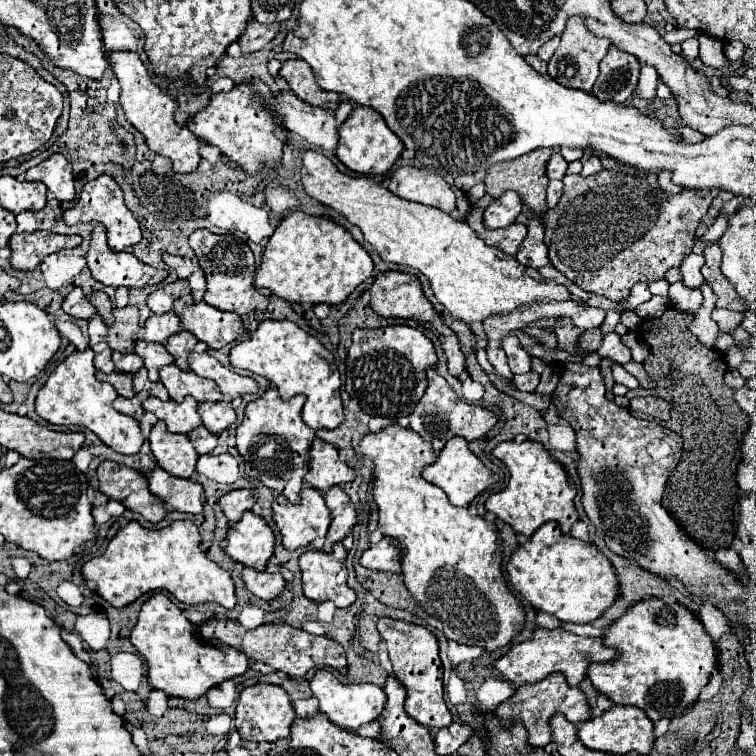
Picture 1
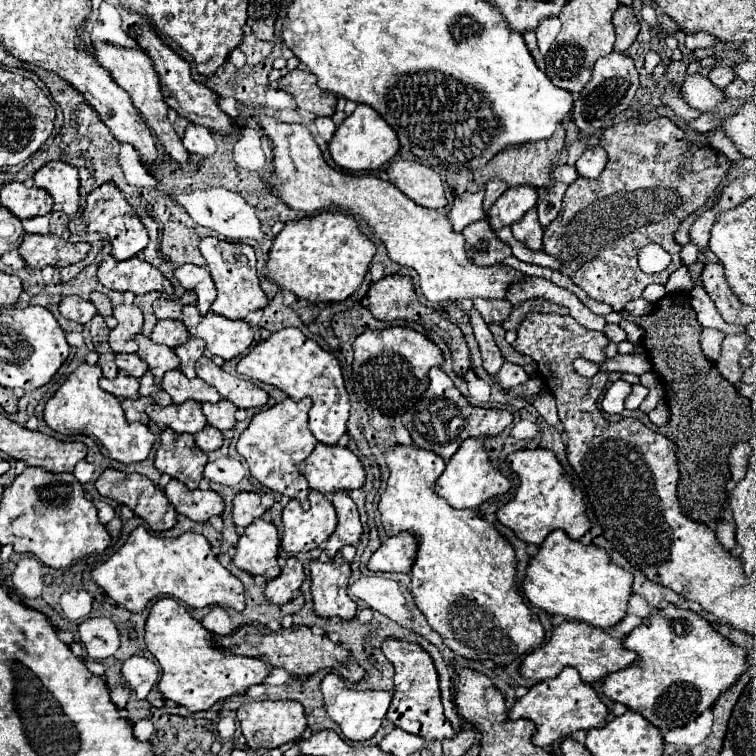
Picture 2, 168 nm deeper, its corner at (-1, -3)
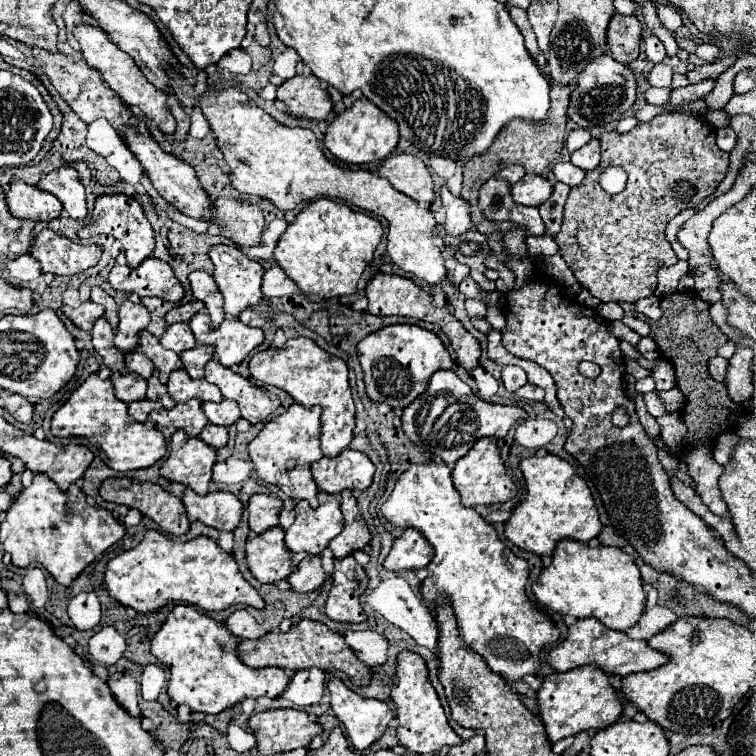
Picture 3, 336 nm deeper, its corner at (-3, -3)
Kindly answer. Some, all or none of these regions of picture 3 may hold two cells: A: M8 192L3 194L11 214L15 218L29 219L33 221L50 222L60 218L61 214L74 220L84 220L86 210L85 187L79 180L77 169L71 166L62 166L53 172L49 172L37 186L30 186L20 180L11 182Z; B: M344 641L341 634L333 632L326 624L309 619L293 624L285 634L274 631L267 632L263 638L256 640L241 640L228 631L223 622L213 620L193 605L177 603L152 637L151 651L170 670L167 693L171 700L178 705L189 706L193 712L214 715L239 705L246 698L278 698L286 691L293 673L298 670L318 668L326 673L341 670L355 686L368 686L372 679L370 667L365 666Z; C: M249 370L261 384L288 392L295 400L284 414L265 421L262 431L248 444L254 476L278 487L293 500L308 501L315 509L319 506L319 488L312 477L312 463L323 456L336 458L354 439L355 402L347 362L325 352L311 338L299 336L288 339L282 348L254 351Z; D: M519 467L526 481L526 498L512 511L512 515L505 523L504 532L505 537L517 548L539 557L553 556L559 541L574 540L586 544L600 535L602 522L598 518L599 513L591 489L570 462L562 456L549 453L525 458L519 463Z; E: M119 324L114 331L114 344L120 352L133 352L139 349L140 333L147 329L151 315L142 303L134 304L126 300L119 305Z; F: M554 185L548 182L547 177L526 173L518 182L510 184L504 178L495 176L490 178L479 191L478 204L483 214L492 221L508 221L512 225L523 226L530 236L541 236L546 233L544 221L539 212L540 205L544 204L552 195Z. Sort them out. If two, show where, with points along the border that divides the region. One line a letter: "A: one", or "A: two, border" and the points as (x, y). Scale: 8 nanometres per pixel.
A: two, border (36, 187), (51, 193), (61, 203), (63, 213)
B: two, border (241, 640), (236, 651), (238, 656), (250, 667), (276, 666), (293, 672)
C: two, border (295, 403), (309, 407), (316, 404), (321, 409), (319, 440), (323, 455)
D: one
E: one
F: two, border (513, 184), (510, 193), (518, 203), (538, 207)

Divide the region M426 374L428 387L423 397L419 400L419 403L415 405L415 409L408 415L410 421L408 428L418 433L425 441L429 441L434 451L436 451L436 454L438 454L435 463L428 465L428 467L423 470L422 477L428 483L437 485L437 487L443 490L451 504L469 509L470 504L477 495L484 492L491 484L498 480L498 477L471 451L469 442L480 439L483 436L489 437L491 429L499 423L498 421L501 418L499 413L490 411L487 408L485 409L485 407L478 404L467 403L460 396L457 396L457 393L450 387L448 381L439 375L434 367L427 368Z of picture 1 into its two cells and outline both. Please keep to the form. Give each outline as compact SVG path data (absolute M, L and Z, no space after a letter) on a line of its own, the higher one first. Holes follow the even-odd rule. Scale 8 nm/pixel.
M434 367L427 368L428 387L415 409L408 415L410 424L408 428L418 433L425 441L429 441L436 454L440 453L447 441L452 437L464 437L468 442L490 435L491 429L501 419L499 413L485 409L478 404L465 402L450 387L448 381L439 375Z
M460 436L452 437L447 441L443 450L438 453L435 463L423 470L422 477L428 483L437 485L443 490L451 504L468 509L477 495L498 480L498 477L471 451L469 442Z

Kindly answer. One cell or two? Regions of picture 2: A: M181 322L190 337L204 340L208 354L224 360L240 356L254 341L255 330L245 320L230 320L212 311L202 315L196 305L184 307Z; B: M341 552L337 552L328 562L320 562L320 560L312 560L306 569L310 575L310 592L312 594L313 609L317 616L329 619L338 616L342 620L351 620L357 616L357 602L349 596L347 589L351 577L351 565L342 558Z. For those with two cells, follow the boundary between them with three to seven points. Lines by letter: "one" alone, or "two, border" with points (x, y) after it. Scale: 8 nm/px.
A: one
B: one

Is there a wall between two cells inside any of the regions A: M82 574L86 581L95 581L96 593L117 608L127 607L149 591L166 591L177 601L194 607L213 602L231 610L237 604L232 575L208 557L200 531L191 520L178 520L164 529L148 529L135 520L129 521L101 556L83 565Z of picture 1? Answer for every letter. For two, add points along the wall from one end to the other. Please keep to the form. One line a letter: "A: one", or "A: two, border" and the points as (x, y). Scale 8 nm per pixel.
A: one

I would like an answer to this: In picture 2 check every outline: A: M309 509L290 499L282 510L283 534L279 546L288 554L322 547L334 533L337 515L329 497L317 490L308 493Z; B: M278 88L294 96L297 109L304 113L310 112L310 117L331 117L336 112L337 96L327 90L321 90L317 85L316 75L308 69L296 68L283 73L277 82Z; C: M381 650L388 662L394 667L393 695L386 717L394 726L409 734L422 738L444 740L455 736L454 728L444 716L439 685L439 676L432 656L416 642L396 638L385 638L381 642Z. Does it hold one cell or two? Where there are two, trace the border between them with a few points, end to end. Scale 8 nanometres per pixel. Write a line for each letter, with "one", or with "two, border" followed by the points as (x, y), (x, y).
A: one
B: one
C: one

